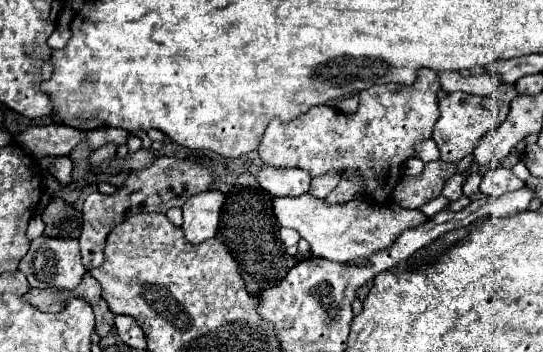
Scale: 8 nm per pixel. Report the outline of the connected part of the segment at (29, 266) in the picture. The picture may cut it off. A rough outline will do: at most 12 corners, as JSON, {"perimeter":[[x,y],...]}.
{"perimeter":[[38,236],[20,262],[32,288],[72,290],[84,276],[76,238]]}

